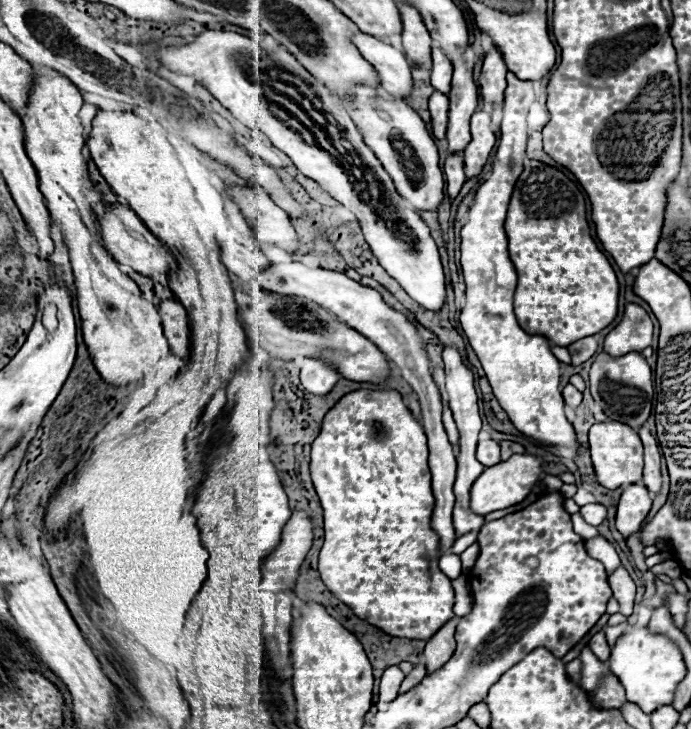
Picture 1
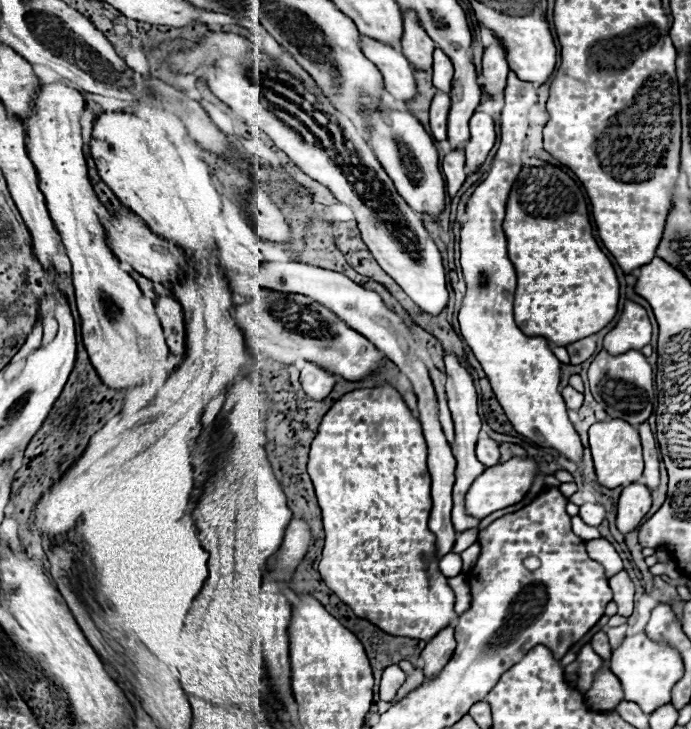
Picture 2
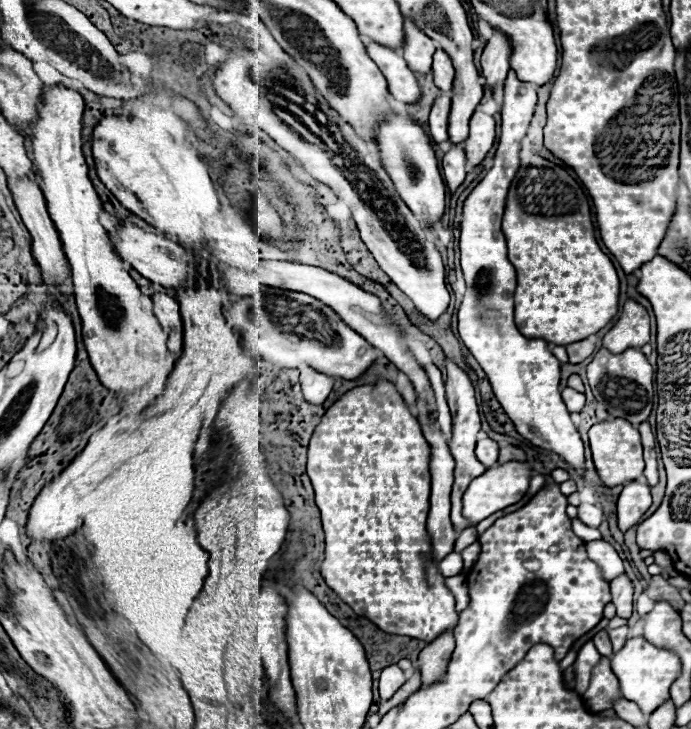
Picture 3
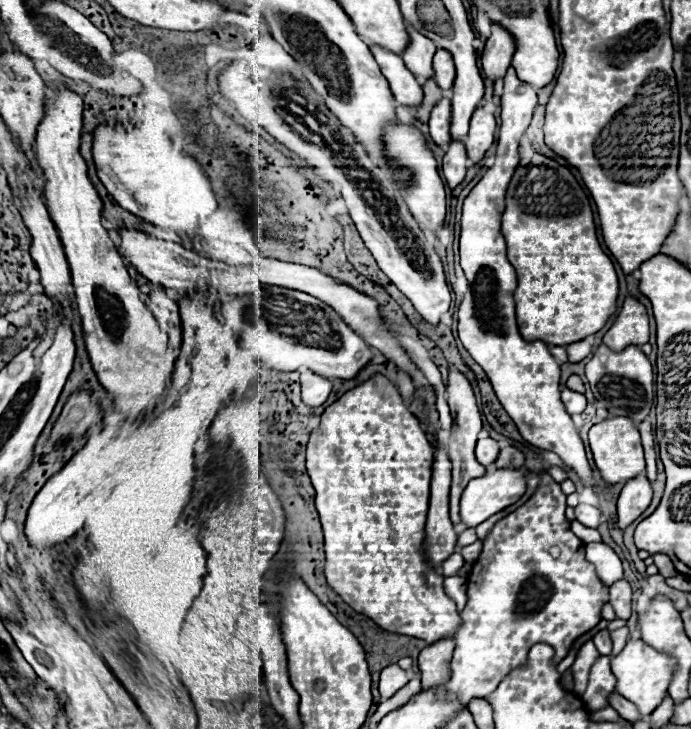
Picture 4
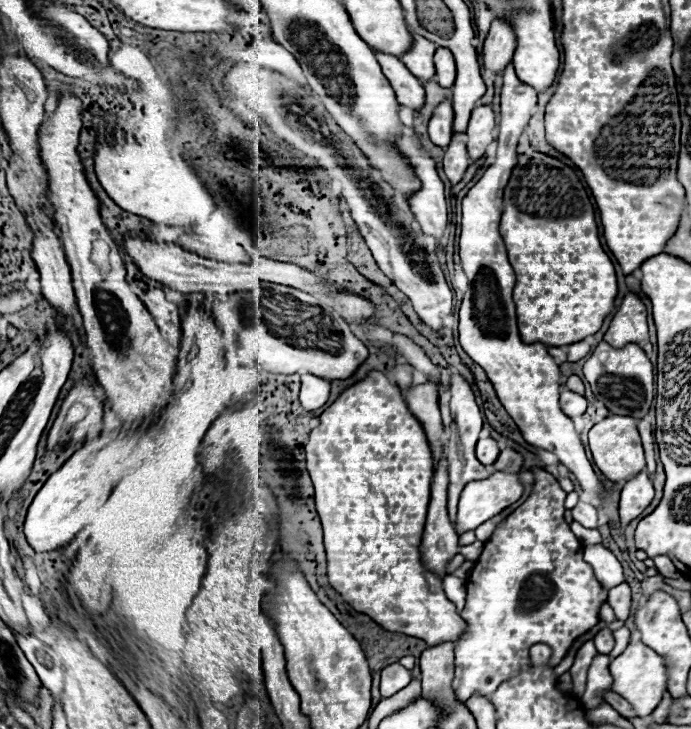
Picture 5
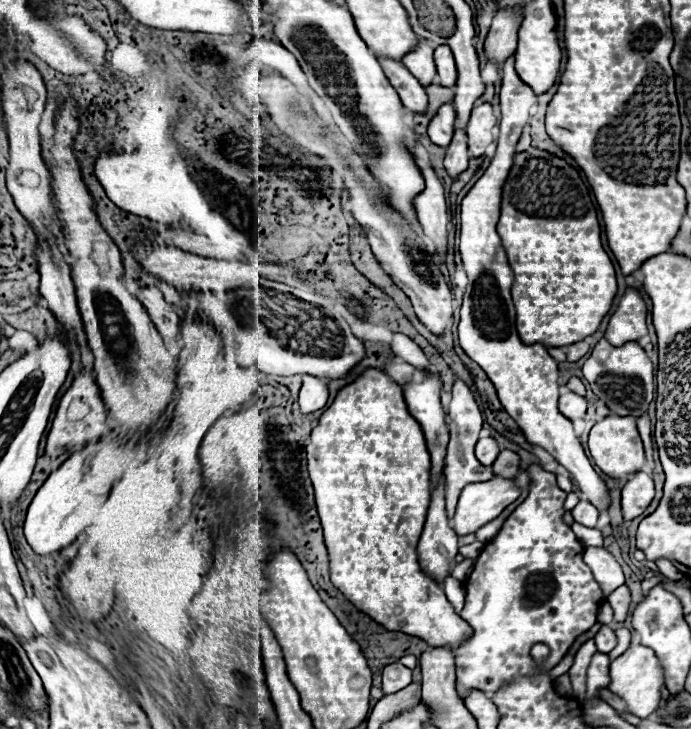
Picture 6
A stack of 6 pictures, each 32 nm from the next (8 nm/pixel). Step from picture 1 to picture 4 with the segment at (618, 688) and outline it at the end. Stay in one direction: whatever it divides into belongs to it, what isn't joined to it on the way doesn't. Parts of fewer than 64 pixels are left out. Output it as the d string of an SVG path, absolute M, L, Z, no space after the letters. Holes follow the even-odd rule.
M600 656L590 670L588 688L582 694L582 702L586 704L588 710L606 708L610 706L608 698L616 694L614 690L616 690L616 680L614 674L610 672L610 656Z

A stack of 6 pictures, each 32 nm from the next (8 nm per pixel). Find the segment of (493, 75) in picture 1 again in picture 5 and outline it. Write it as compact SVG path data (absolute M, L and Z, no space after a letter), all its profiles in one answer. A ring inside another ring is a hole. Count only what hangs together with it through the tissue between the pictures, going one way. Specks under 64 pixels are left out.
M502 18L492 20L490 34L484 42L484 68L502 74L516 50L516 34Z

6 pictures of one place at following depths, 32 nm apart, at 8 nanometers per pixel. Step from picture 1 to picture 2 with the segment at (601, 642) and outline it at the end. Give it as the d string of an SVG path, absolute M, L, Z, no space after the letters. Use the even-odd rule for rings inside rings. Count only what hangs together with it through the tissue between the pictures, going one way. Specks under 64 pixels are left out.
M600 630L598 634L594 634L592 640L590 640L590 644L592 644L594 652L596 652L602 660L608 660L608 658L610 658L612 650L610 650L610 644L608 644L608 638L606 638L606 632L604 632L604 630Z

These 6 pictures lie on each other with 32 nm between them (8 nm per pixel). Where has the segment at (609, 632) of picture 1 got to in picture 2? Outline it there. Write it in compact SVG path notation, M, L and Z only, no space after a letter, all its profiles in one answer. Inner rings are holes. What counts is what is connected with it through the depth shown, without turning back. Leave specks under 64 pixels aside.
M623 624L618 627L605 629L605 632L607 633L609 639L609 643L613 650L618 648L618 646L621 644L622 640L627 635L628 628L628 624Z

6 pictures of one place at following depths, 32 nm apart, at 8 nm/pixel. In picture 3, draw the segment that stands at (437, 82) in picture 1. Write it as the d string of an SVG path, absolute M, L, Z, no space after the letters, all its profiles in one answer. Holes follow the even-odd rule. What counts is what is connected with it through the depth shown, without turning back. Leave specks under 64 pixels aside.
M440 48L434 54L434 64L432 64L432 72L434 72L434 84L442 90L448 92L452 88L452 80L454 80L454 68L452 62L448 58L446 52L442 52Z

